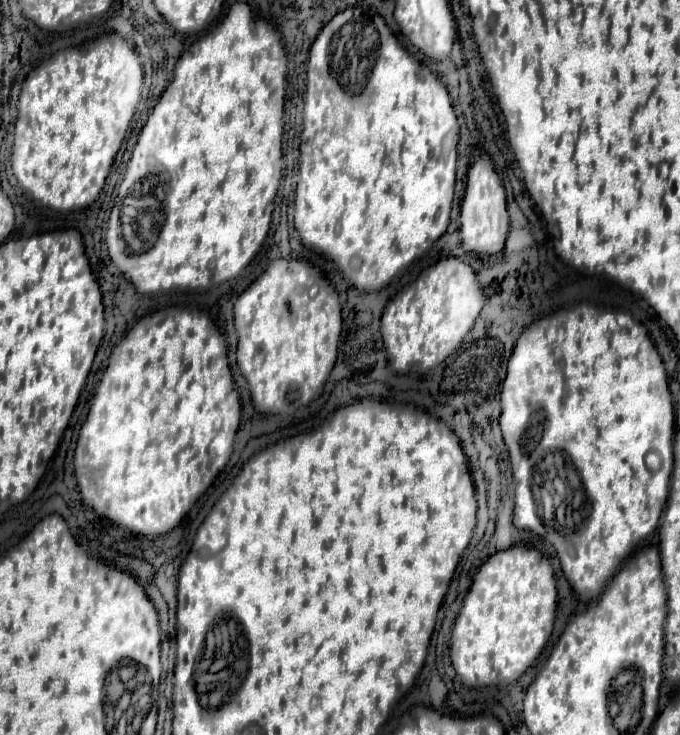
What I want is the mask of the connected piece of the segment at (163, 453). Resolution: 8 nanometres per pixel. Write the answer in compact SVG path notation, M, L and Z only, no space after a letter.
M166 308L138 320L114 348L80 430L74 470L84 502L102 518L136 534L162 536L174 530L228 464L240 422L240 402L226 362L226 340L216 324L196 310Z

